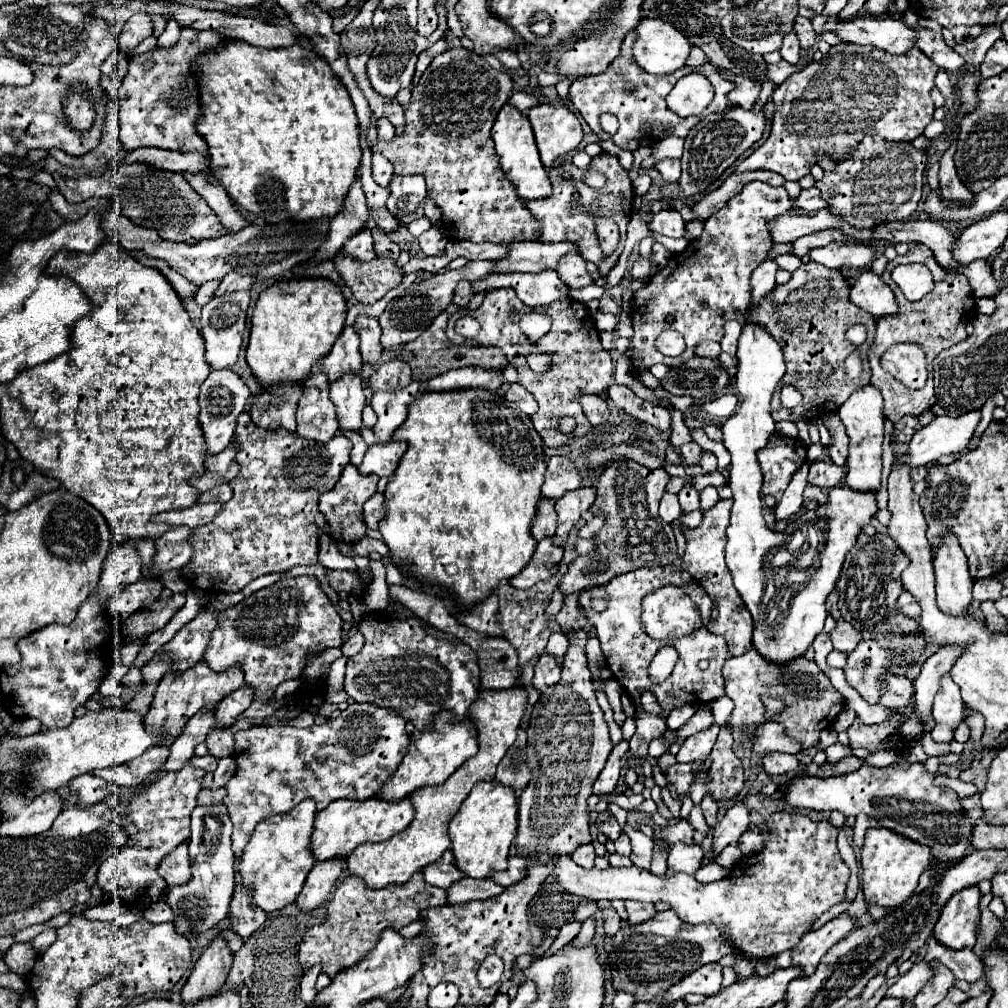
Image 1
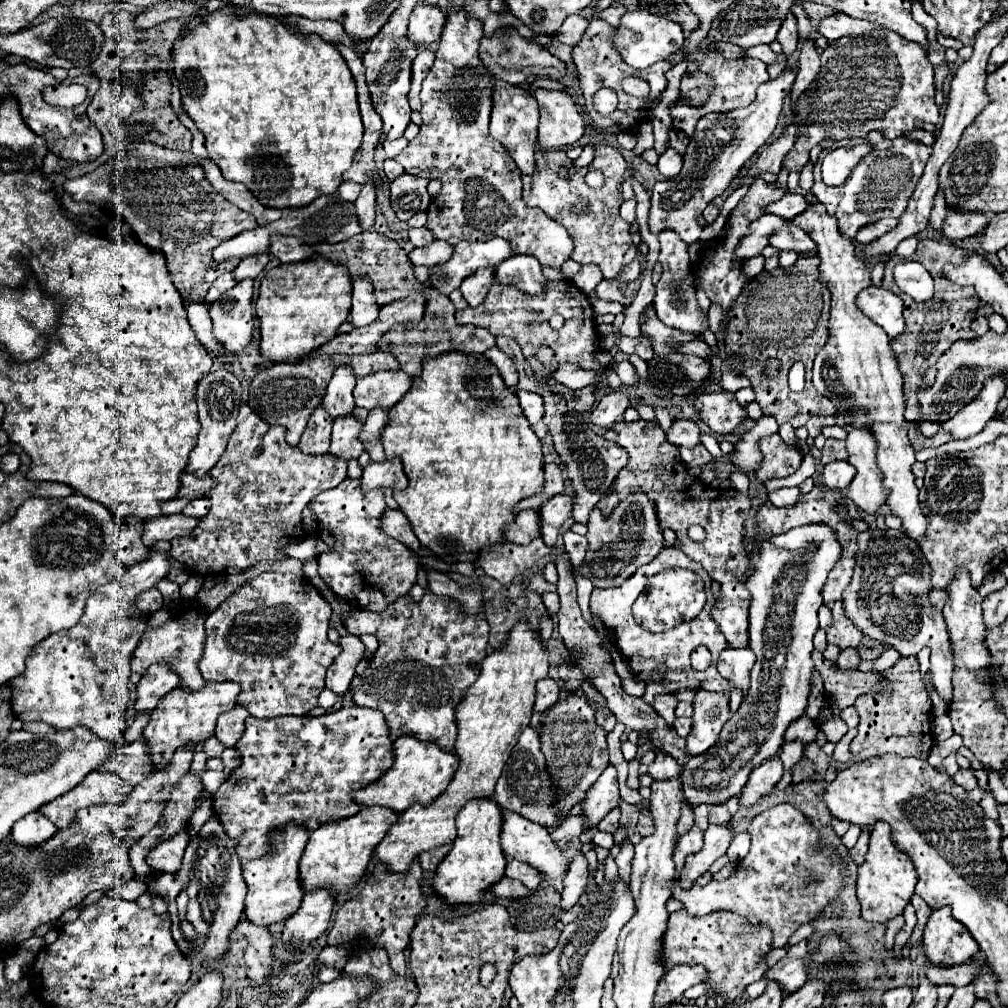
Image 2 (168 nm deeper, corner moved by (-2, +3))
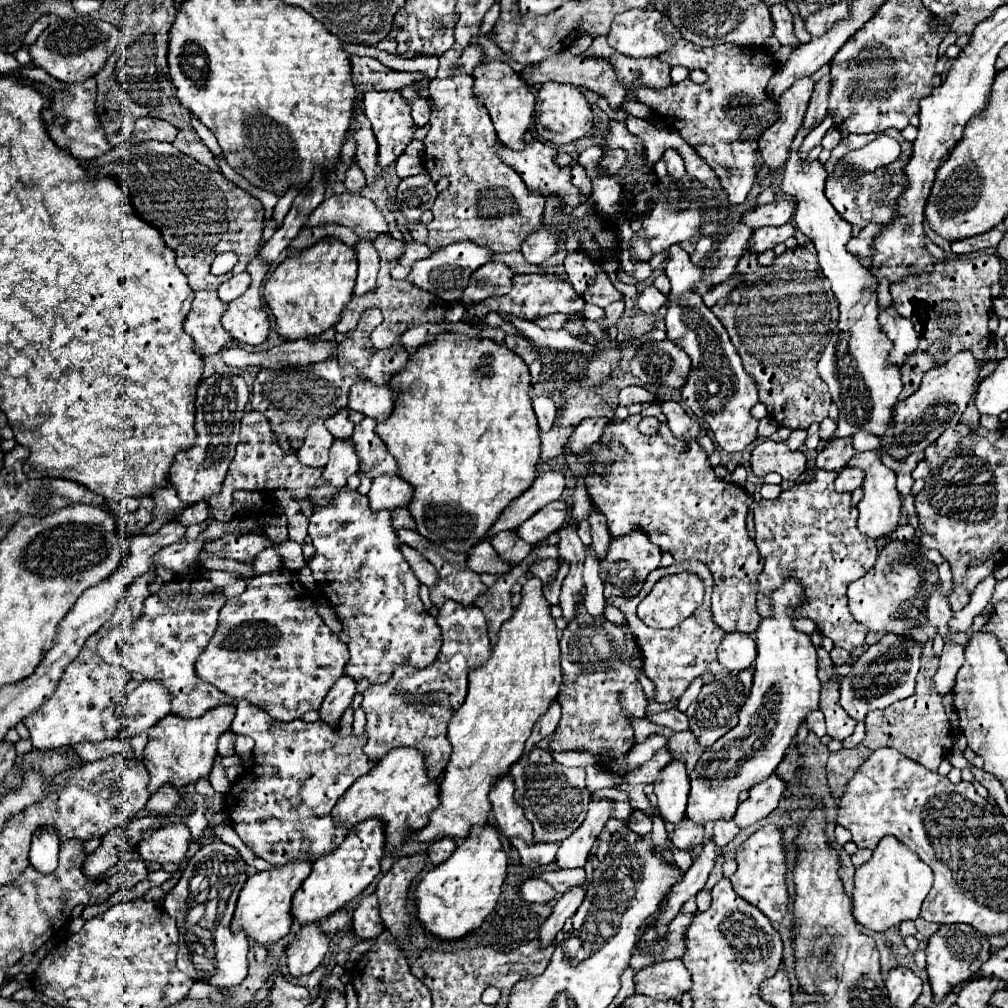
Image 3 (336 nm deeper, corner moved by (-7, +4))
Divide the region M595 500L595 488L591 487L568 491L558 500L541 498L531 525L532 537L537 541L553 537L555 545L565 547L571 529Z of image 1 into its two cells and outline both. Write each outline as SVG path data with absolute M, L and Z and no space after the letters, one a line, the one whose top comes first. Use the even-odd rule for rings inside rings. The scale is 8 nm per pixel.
M591 487L568 491L560 499L555 500L554 509L557 514L556 531L553 536L555 545L566 546L571 529L575 527L584 511L588 510L595 500L595 488Z
M540 499L536 507L536 516L531 525L531 535L537 541L553 537L556 531L557 514L554 509L554 499Z

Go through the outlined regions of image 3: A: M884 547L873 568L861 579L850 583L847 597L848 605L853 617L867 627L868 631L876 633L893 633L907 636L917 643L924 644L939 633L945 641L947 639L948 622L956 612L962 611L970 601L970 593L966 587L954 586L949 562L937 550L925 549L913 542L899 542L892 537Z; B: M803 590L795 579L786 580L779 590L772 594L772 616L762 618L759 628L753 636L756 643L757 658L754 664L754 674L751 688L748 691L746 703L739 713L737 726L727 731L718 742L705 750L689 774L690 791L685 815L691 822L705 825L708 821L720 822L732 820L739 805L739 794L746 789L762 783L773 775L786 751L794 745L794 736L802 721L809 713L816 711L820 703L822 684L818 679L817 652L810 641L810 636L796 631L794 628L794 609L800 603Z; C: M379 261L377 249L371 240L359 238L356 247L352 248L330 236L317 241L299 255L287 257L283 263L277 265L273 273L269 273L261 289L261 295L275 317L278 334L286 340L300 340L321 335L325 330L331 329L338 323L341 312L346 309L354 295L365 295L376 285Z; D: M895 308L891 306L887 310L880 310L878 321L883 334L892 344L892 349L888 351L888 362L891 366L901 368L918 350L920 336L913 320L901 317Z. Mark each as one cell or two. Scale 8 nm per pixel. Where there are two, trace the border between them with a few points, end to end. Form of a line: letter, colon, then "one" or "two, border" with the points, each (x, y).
A: two, border (954, 586), (948, 596), (948, 603), (953, 614)
B: one
C: two, border (354, 248), (357, 260), (357, 274), (353, 287), (354, 294)
D: one

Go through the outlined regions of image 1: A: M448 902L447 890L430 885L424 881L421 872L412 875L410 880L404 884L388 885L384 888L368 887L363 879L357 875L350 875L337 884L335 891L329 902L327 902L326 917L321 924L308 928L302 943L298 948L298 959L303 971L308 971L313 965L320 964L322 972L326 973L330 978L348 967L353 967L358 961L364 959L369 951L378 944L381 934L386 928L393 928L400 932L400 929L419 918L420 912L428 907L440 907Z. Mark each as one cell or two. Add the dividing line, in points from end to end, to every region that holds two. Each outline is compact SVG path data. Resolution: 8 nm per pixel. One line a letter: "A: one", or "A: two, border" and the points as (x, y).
A: one

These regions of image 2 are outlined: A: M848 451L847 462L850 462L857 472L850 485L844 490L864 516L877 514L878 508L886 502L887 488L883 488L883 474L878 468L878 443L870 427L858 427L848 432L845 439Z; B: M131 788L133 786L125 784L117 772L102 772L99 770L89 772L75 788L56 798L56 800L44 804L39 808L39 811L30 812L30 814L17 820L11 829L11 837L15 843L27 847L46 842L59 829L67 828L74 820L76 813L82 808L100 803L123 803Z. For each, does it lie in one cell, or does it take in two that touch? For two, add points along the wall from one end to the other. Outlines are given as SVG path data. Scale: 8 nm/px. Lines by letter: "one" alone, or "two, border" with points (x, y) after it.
A: one
B: two, border (39, 812), (43, 813), (59, 828)

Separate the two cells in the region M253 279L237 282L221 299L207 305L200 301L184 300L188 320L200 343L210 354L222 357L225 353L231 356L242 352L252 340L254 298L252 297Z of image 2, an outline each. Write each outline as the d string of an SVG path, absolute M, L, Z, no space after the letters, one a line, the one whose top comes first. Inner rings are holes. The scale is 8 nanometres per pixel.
M253 279L237 282L221 299L209 304L215 339L231 356L242 352L252 340L254 298Z
M184 300L188 320L200 343L206 347L210 354L222 357L225 348L214 337L212 319L209 316L209 305L200 301Z

